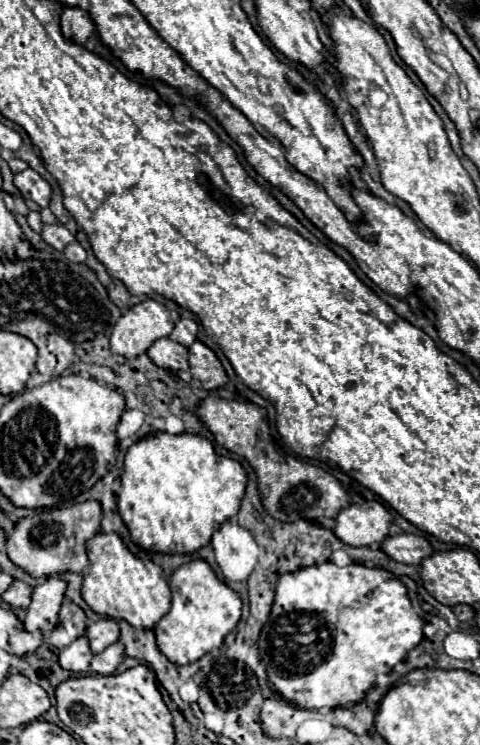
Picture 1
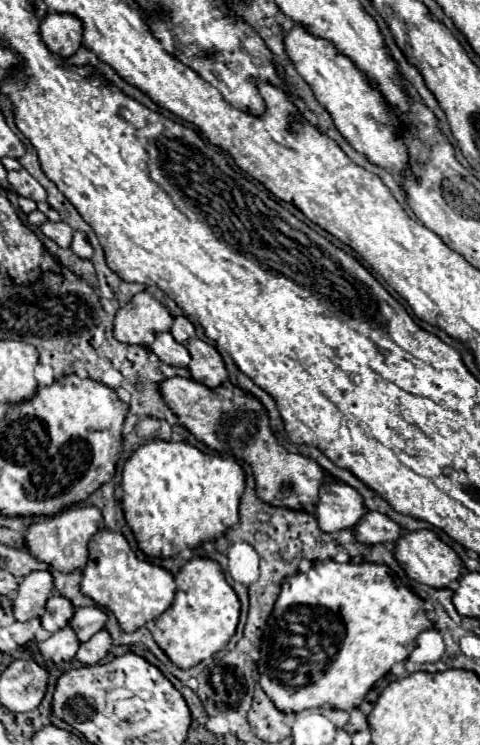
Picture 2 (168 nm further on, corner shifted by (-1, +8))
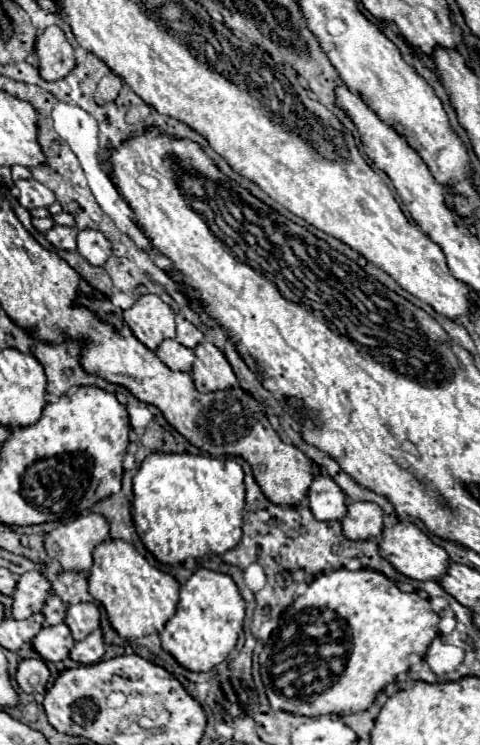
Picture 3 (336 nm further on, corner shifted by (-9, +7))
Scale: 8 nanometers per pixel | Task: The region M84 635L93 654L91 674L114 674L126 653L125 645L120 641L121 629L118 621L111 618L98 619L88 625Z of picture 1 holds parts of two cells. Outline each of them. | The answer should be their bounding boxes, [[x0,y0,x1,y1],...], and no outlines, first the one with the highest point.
[[85,618,121,654],[91,641,125,675]]

